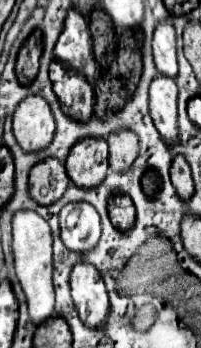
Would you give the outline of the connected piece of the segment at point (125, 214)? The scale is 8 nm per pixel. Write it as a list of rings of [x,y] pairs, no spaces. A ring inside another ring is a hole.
[[[115,196],[109,202],[109,218],[115,228],[129,230],[135,224],[135,206],[127,196]]]

